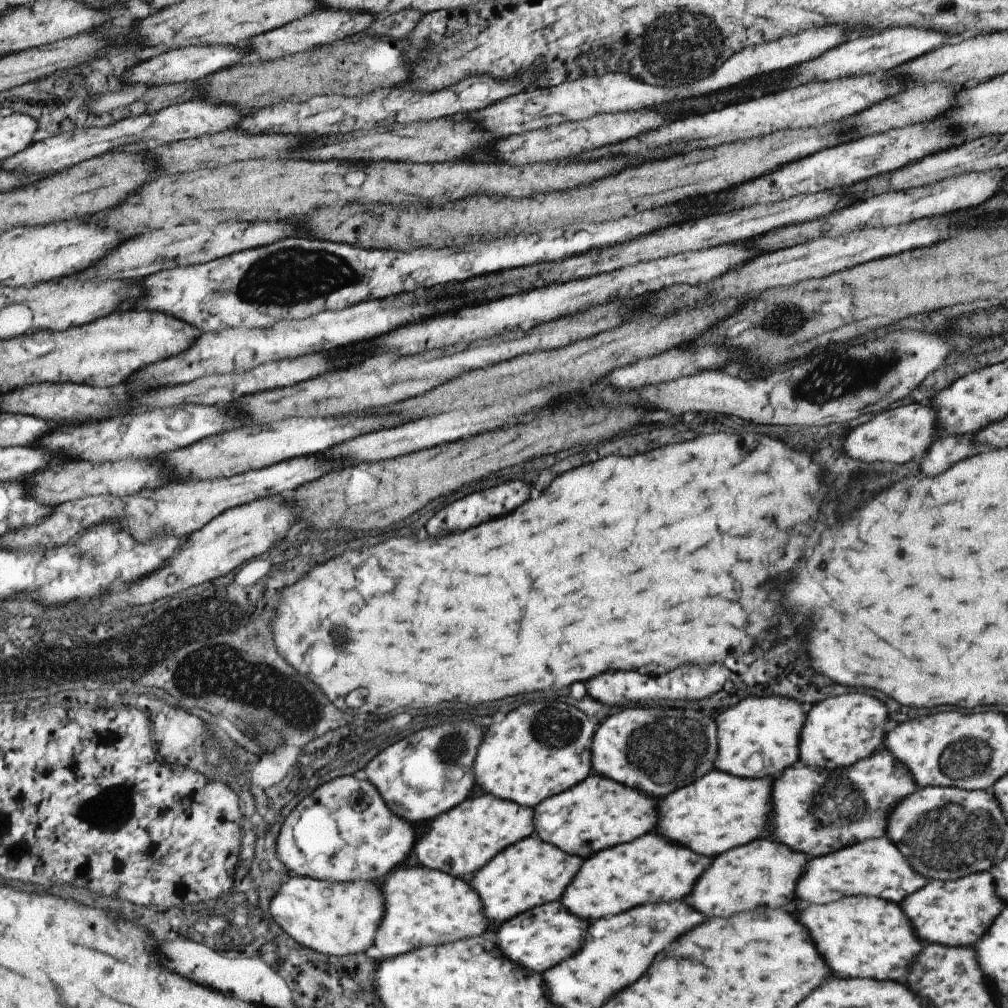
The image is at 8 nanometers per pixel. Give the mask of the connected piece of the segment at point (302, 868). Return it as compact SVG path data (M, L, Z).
M354 775L341 776L340 778L336 778L336 780L332 779L318 786L314 792L310 793L304 800L301 800L292 810L291 814L286 817L277 838L277 855L288 870L294 870L296 874L302 875L303 877L312 877L313 879L320 879L331 883L352 882L354 880L378 880L382 876L388 876L388 872L394 866L404 865L400 864L400 862L408 863L413 861L413 848L415 847L416 840L418 840L419 833L413 825L413 823L396 816L388 808L388 805L384 802L382 796L380 796L377 788L368 779L360 780Z

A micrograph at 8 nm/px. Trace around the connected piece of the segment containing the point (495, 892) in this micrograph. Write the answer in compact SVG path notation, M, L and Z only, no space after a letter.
M532 834L499 852L468 880L482 899L485 915L497 925L531 908L560 899L584 861L580 855L564 852Z

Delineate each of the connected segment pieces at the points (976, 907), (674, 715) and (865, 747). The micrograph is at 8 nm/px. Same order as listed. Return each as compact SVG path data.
M990 871L972 873L955 881L929 881L899 905L924 944L932 942L947 947L974 946L1007 907L996 894L994 875Z
M628 708L609 716L593 736L592 766L598 775L664 798L714 768L717 724L692 708Z
M864 692L842 694L838 698L828 698L816 704L807 714L800 736L799 754L799 761L806 766L830 770L846 768L868 758L884 746L888 710L874 696Z

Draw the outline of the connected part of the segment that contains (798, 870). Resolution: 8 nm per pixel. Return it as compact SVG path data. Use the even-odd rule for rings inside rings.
M754 840L746 846L728 850L714 858L712 868L700 876L692 890L692 906L702 912L706 918L712 916L732 916L742 910L756 910L756 908L782 908L794 898L796 882L804 876L807 862L810 860L806 854L800 851L793 851L789 846L784 846L776 840Z

